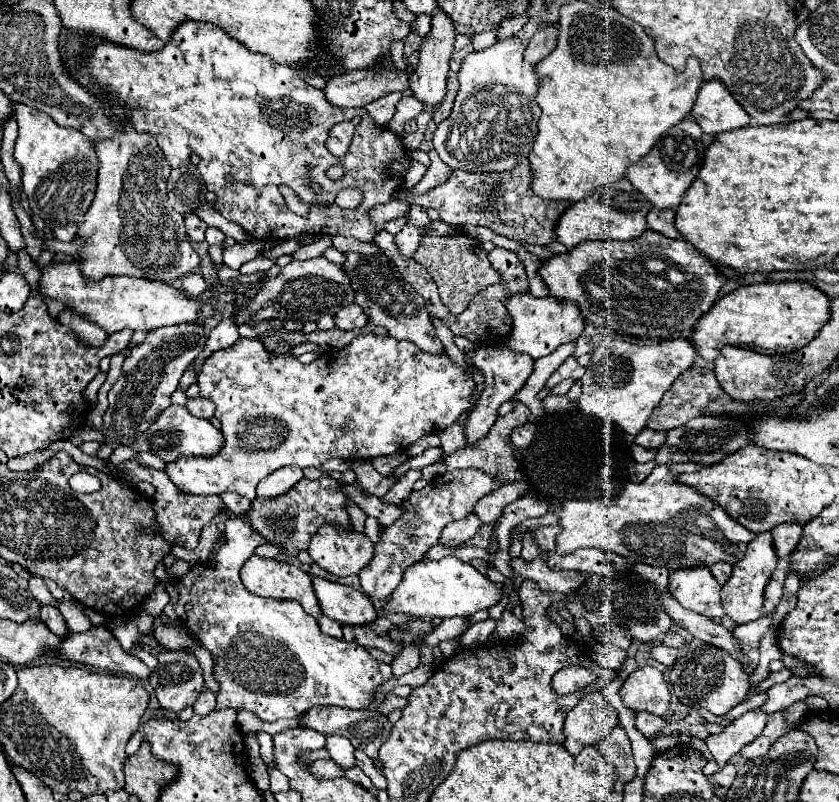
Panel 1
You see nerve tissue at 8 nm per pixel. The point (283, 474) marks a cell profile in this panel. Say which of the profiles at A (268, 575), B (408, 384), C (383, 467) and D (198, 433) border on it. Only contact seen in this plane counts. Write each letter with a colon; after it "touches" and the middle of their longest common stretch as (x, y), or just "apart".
A: apart
B: touches (274, 471)
C: apart
D: apart

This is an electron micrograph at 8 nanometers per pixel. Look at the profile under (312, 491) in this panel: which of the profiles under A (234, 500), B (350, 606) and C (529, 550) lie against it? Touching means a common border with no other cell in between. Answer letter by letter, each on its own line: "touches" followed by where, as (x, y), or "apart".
A: touches (249, 507)
B: apart
C: apart

